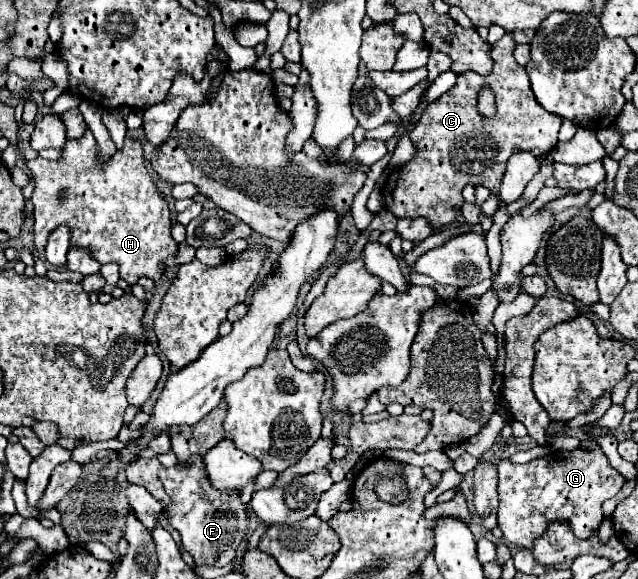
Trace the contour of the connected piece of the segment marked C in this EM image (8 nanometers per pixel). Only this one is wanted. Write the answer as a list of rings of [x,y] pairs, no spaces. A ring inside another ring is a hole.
[[[504,34],[490,48],[494,68],[488,76],[464,72],[444,96],[430,102],[422,112],[420,122],[410,132],[416,148],[414,158],[396,168],[382,188],[386,208],[392,214],[398,218],[426,218],[432,228],[452,224],[456,222],[454,210],[464,204],[462,188],[466,184],[486,186],[492,194],[498,194],[500,200],[502,176],[512,154],[526,150],[540,158],[556,146],[562,118],[544,112],[536,102],[526,70],[514,60],[514,48],[514,36]],[[484,86],[490,86],[496,96],[498,112],[494,118],[484,118],[476,110],[478,92]]]

